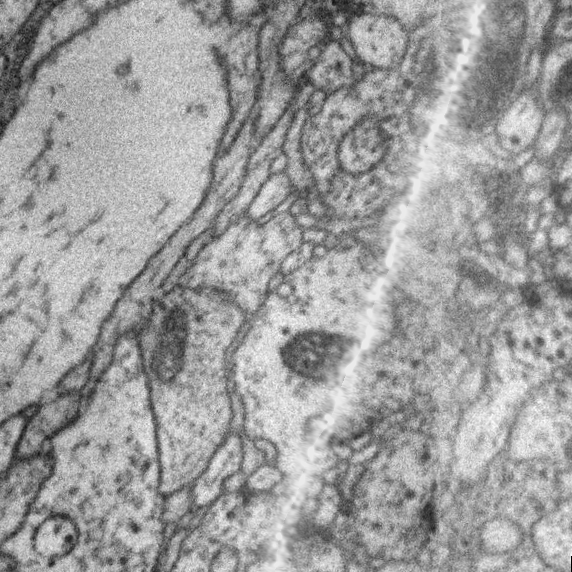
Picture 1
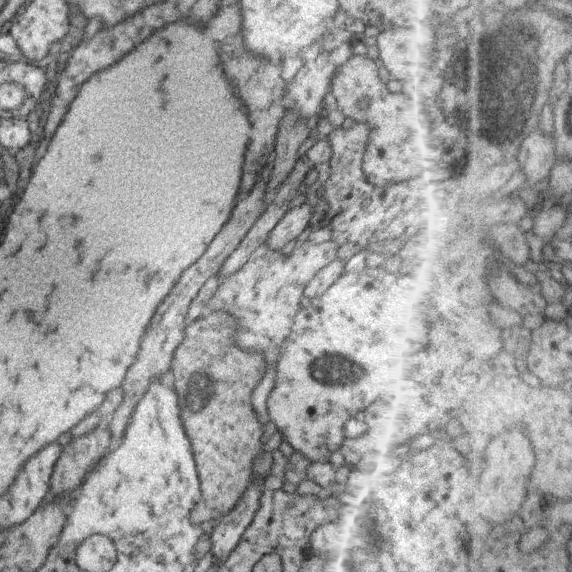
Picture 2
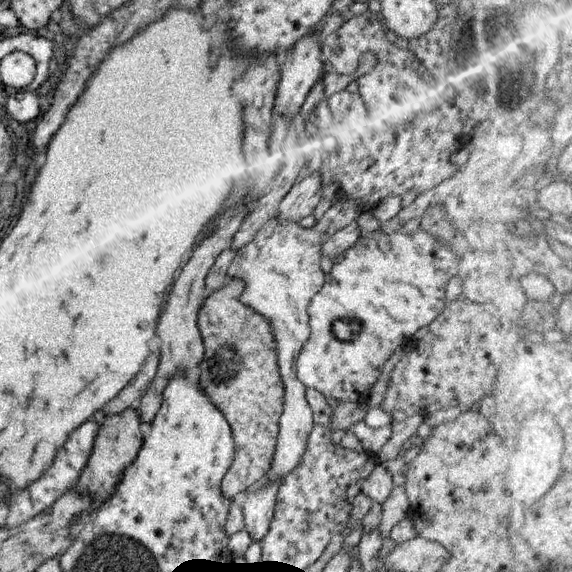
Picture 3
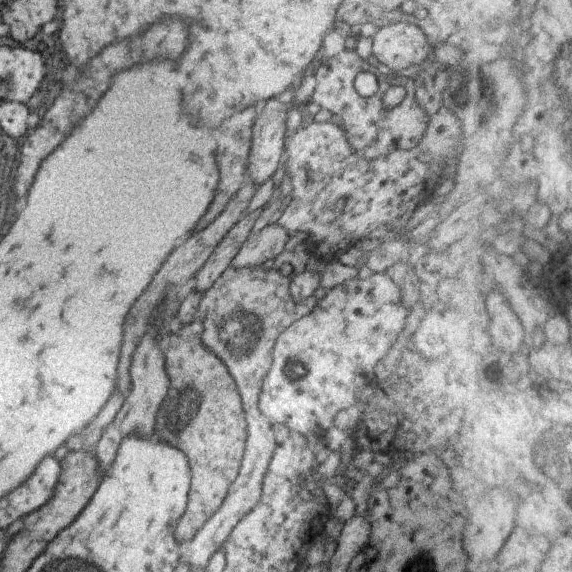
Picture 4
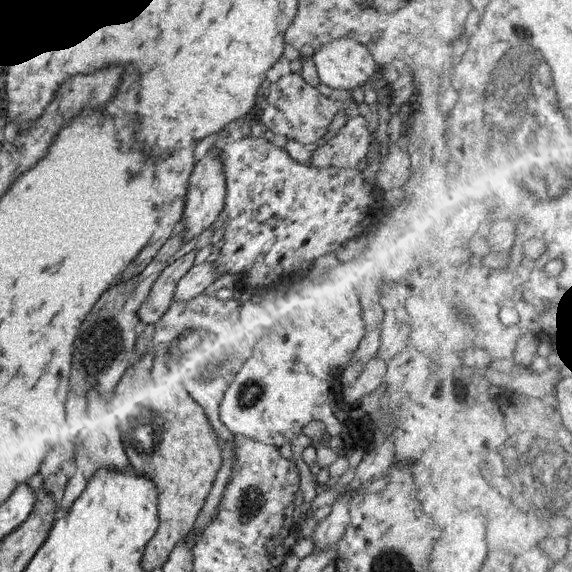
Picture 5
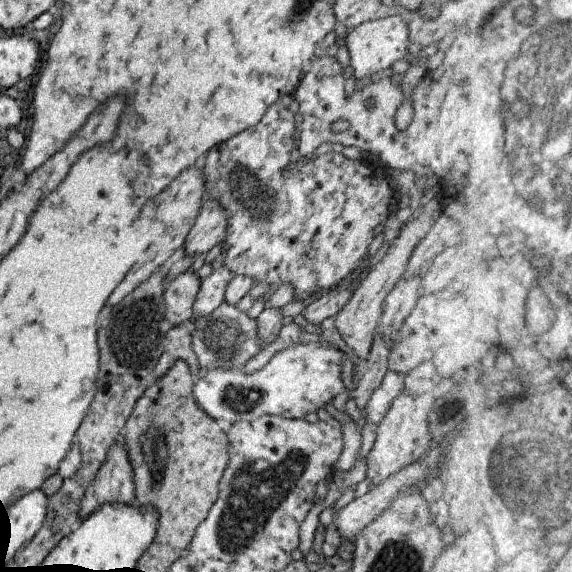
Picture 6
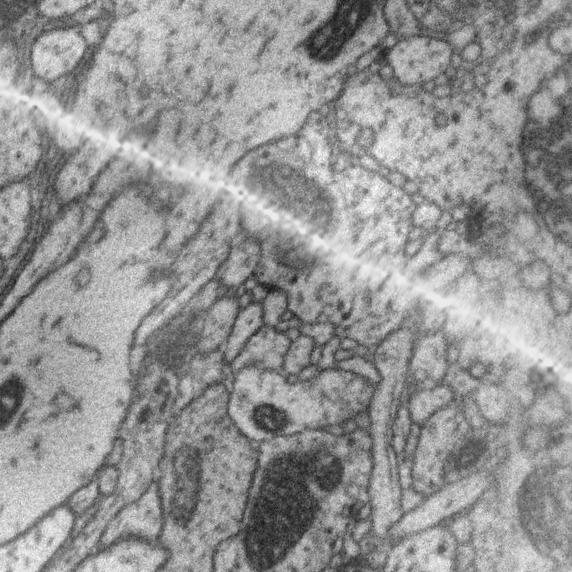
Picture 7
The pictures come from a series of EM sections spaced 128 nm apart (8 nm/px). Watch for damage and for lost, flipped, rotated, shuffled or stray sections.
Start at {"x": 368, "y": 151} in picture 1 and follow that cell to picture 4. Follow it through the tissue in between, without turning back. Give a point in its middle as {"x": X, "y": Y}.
{"x": 373, "y": 132}

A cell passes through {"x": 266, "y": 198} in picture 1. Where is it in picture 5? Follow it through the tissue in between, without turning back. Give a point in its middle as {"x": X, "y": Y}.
{"x": 195, "y": 282}

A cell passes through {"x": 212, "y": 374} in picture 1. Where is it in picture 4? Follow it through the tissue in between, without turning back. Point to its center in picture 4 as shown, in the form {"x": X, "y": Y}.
{"x": 203, "y": 415}

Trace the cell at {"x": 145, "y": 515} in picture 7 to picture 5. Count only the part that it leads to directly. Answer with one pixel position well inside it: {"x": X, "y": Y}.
{"x": 104, "y": 447}

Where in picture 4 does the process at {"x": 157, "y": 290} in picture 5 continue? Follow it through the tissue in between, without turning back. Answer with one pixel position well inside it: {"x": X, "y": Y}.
{"x": 222, "y": 257}

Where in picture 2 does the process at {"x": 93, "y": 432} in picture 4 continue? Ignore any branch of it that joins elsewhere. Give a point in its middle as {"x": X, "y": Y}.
{"x": 102, "y": 419}

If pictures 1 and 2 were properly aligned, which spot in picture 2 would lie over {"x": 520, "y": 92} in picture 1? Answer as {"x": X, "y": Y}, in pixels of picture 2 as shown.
{"x": 550, "y": 104}

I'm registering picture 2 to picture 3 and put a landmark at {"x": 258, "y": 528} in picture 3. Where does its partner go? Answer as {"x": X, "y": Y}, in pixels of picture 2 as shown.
{"x": 216, "y": 569}

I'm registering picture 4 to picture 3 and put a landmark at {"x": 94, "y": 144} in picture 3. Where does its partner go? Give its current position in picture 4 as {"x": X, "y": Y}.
{"x": 83, "y": 162}

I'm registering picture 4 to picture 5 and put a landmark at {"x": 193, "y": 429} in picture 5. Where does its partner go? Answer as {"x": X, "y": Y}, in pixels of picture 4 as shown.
{"x": 218, "y": 415}

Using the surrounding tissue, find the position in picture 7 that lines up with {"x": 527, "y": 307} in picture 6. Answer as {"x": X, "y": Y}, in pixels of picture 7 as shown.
{"x": 556, "y": 334}

